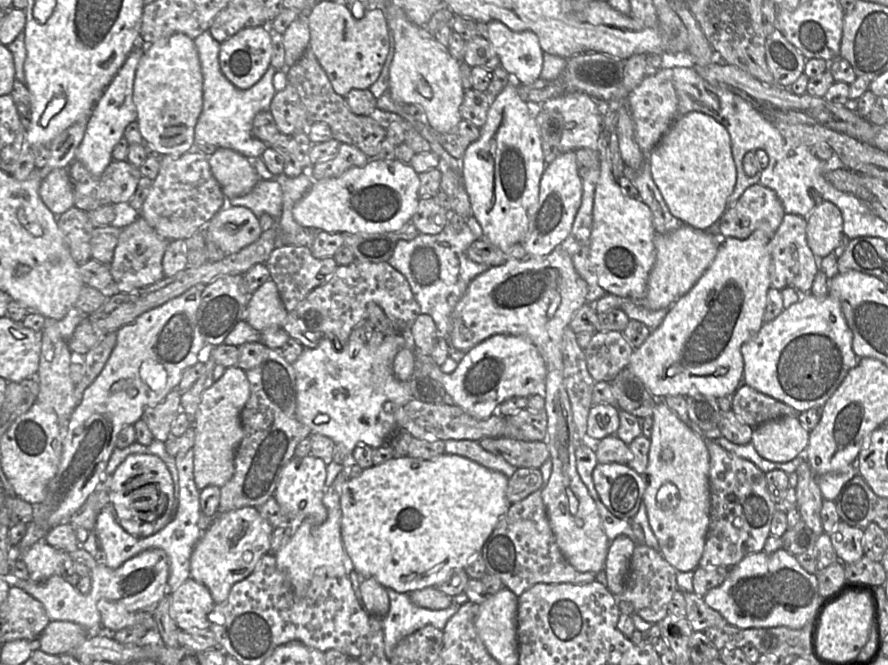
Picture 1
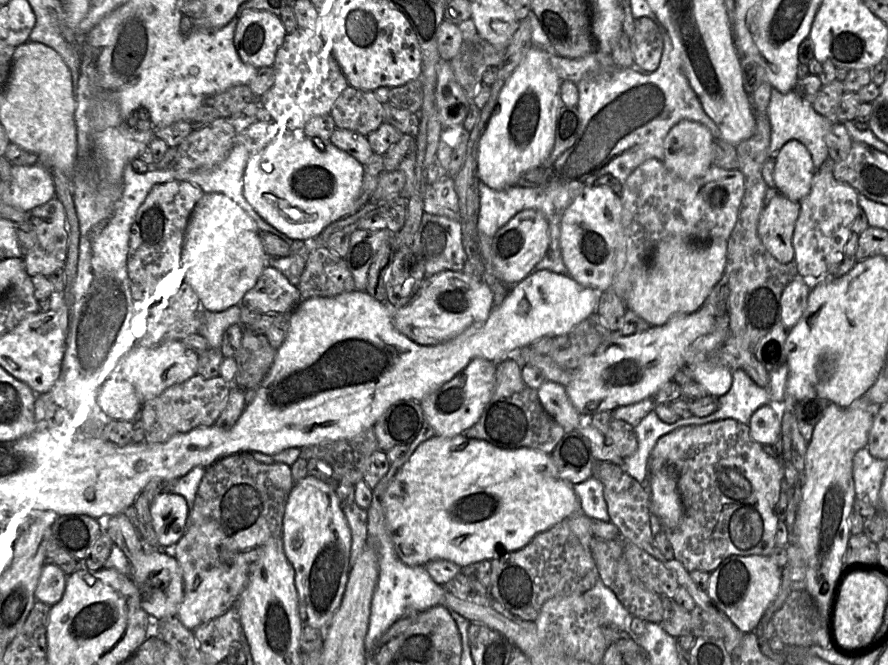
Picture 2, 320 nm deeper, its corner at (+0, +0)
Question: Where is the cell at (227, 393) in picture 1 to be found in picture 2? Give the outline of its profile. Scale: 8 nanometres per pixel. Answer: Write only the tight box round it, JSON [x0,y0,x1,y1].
[172,521,249,631]

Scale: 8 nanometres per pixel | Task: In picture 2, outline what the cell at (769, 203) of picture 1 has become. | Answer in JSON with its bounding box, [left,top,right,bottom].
[759,193,799,263]

